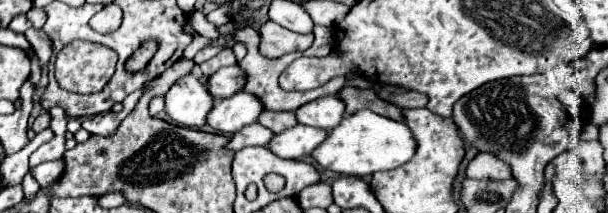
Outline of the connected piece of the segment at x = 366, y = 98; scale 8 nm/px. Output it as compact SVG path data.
M345 85L337 97L347 105L345 111L351 115L351 113L357 113L361 109L371 109L379 115L383 113L401 113L399 107L391 105L391 103L385 103L383 99L379 99L371 89L359 89L359 87L351 87L351 85Z

